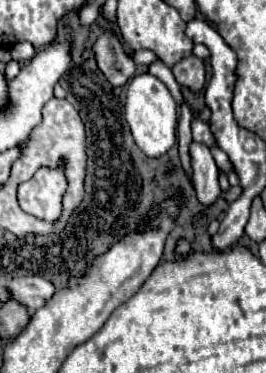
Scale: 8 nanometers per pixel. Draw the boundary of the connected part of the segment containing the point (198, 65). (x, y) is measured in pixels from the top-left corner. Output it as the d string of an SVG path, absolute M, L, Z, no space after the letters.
M196 57L182 59L182 61L178 61L172 67L172 73L174 73L174 77L176 77L176 81L180 85L190 87L192 91L200 91L202 85L204 85L204 65L202 65L202 59L196 59Z

